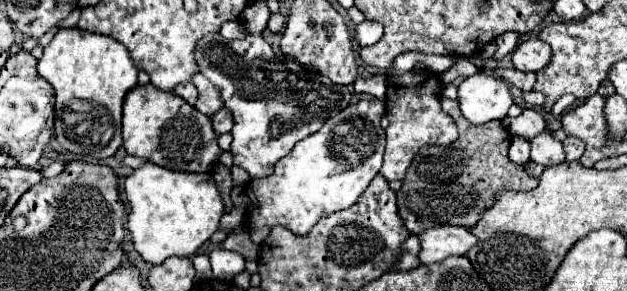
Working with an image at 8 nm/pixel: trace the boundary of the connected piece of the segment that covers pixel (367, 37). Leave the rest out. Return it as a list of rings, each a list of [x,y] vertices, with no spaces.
[[[362,21],[360,25],[356,25],[356,41],[362,45],[362,47],[366,47],[366,45],[372,45],[372,43],[376,43],[380,37],[382,37],[382,33],[384,33],[384,25],[382,23],[378,23],[378,21]]]

